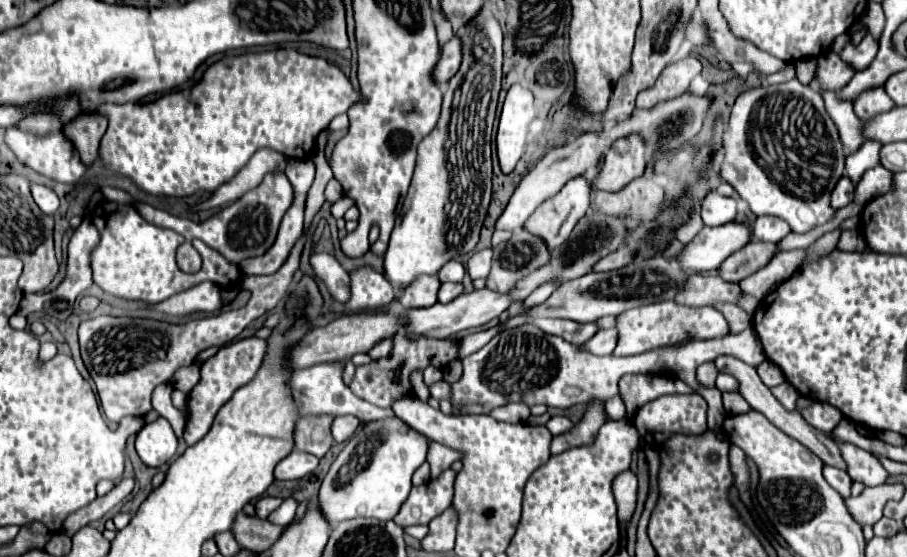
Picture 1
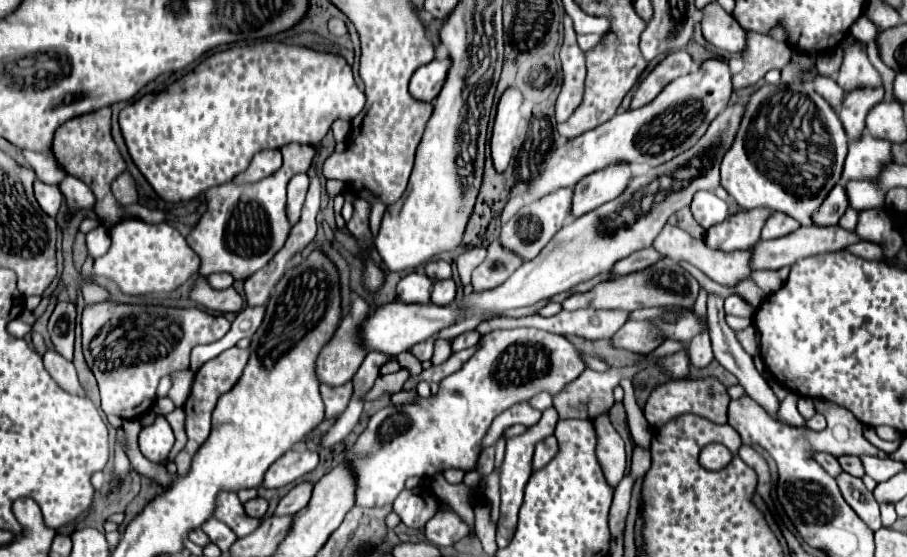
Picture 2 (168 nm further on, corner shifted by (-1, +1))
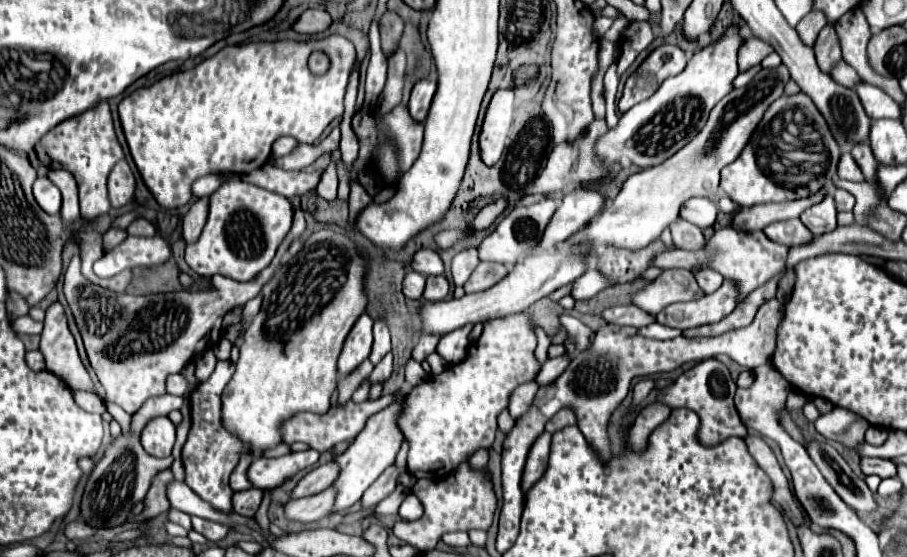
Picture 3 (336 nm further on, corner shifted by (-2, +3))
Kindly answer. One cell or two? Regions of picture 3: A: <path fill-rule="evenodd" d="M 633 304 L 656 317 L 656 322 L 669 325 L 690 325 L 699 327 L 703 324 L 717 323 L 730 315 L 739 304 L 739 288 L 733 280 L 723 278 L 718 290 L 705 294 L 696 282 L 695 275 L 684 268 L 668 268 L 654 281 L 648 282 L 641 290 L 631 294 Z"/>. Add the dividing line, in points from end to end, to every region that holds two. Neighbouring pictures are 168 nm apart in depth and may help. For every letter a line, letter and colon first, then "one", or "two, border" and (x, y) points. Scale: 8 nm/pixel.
A: two, border (706, 295), (696, 300), (669, 304), (655, 316)

